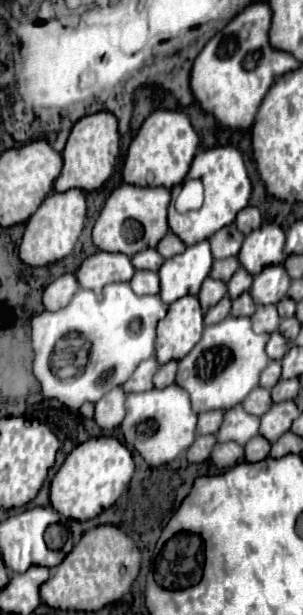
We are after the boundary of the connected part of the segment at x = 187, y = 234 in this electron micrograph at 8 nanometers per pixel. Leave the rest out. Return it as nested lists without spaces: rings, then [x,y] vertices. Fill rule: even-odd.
[[[234,146],[212,148],[212,150],[206,150],[202,154],[196,154],[196,158],[192,162],[192,168],[188,172],[188,178],[202,180],[202,184],[204,184],[204,204],[196,212],[180,214],[180,212],[176,212],[174,202],[172,202],[170,210],[168,210],[168,226],[186,246],[192,246],[196,242],[202,242],[202,240],[210,238],[220,228],[232,224],[236,214],[242,208],[248,206],[252,186],[250,186],[250,178],[248,178],[242,154]]]

